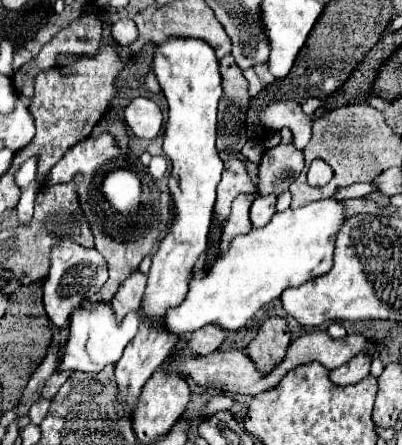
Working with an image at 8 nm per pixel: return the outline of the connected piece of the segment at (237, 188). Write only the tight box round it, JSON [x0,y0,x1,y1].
[213,159,255,225]

